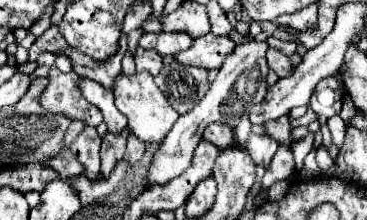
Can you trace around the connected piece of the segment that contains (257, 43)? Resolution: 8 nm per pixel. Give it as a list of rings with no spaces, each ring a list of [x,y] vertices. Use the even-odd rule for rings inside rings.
[[[251,40],[251,42],[239,44],[235,48],[235,54],[231,54],[231,58],[227,58],[227,62],[223,62],[223,66],[217,74],[217,80],[209,88],[209,94],[203,100],[199,100],[193,110],[179,116],[175,126],[169,130],[165,142],[153,154],[143,188],[151,188],[155,184],[167,184],[169,180],[183,174],[191,164],[193,150],[201,142],[203,130],[209,124],[223,122],[223,124],[229,124],[231,128],[235,128],[239,124],[241,116],[247,114],[253,104],[259,104],[263,100],[263,94],[267,92],[265,76],[269,70],[266,58],[267,50],[269,50],[269,44],[263,40]]]

